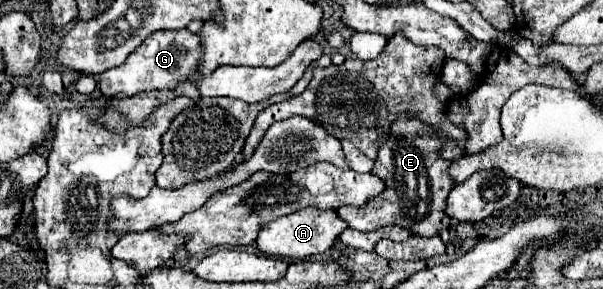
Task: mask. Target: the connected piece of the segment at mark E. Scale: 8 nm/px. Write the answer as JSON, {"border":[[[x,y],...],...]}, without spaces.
{"border":[[[399,117],[391,127],[391,135],[381,143],[373,167],[373,173],[385,181],[387,189],[383,191],[383,195],[375,197],[361,209],[337,209],[339,217],[357,231],[375,231],[379,227],[399,225],[419,237],[439,235],[439,231],[443,227],[449,227],[451,221],[445,215],[445,199],[453,189],[453,181],[447,173],[451,161],[445,161],[437,153],[443,141],[449,139],[445,135],[439,135],[435,127],[419,121],[417,117]]]}

